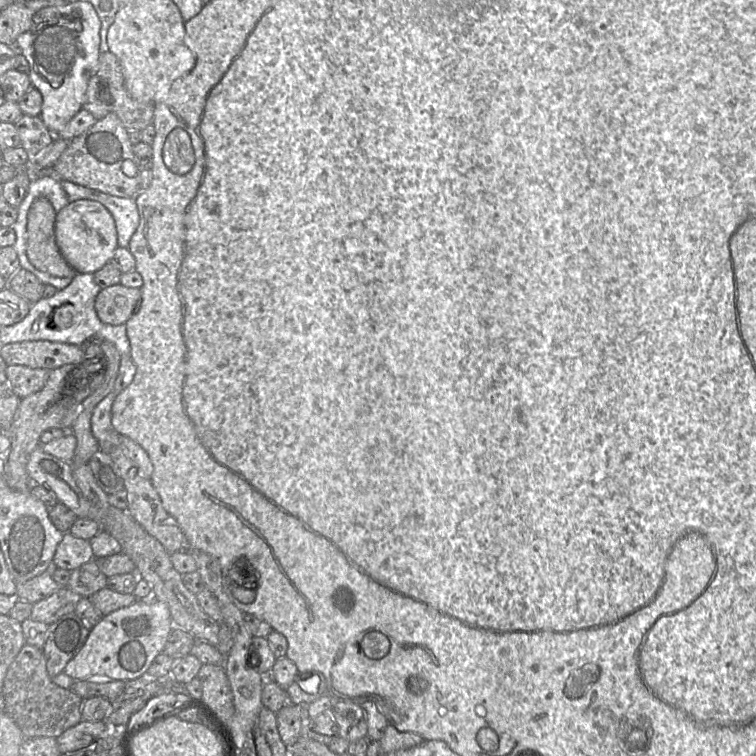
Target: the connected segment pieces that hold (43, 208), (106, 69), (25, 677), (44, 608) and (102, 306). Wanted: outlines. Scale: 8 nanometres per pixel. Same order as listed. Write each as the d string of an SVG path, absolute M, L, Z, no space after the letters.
M43 197L36 199L27 215L26 254L38 270L56 277L74 277L76 271L60 253L55 238L57 211Z
M100 52L99 68L94 76L99 78L101 105L115 113L128 130L144 129L153 123L153 103L142 103L133 99L125 87L124 76L117 57L109 52Z
M24 645L9 666L3 682L2 694L5 713L21 729L24 738L57 738L82 720L83 698L55 684L46 670L46 659L41 649Z
M61 587L51 596L33 604L30 619L49 625L60 617L75 611L82 597L67 587Z
M121 283L102 288L95 299L98 318L110 325L125 324L141 301L140 288L127 287Z

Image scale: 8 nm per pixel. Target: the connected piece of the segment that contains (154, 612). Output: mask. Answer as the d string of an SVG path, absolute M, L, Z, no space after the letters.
M154 596L137 599L127 607L119 608L91 626L89 636L80 652L70 660L64 673L76 680L130 681L146 673L160 654L174 625L168 606Z

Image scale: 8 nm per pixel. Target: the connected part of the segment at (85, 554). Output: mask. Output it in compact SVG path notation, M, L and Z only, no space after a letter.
M64 533L53 558L54 567L72 571L94 559L89 541Z

